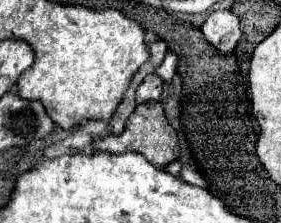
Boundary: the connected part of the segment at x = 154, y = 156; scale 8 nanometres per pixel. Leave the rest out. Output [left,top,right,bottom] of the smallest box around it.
[92,101,180,167]

